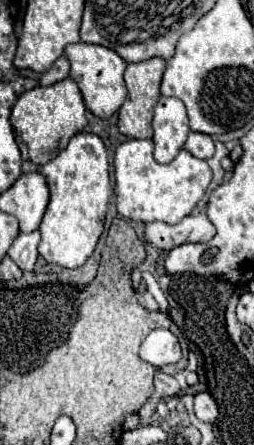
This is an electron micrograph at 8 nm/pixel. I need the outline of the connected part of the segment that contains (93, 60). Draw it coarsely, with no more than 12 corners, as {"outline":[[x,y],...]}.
{"outline":[[67,45],[69,77],[101,119],[127,97],[127,63],[113,49]]}

